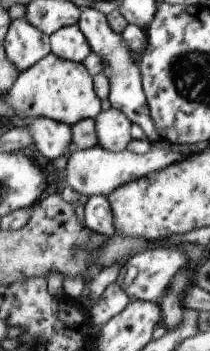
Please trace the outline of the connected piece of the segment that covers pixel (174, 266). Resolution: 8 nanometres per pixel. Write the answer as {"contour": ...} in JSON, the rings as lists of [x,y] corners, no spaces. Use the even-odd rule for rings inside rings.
{"contour":[[[174,247],[153,248],[131,256],[127,264],[119,268],[115,283],[123,290],[130,300],[147,300],[155,302],[172,280],[174,273],[183,266],[189,266],[182,250]]]}

